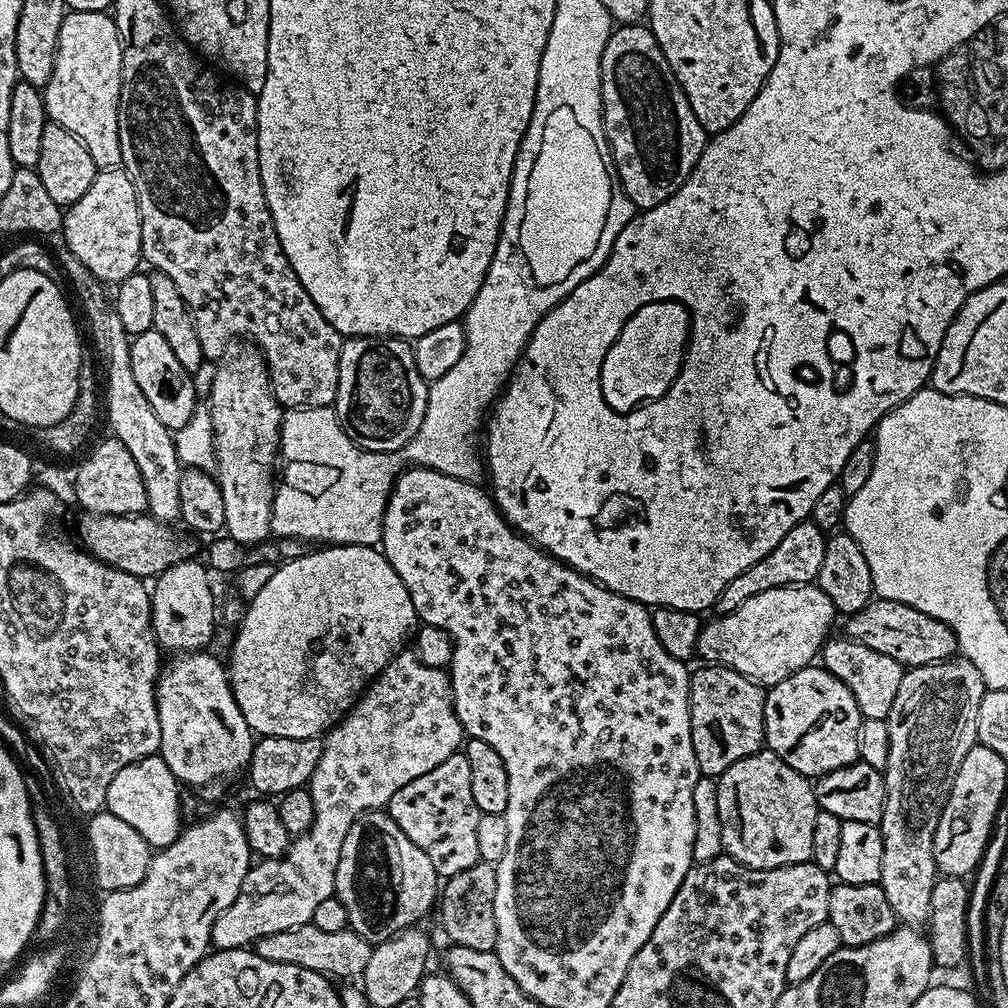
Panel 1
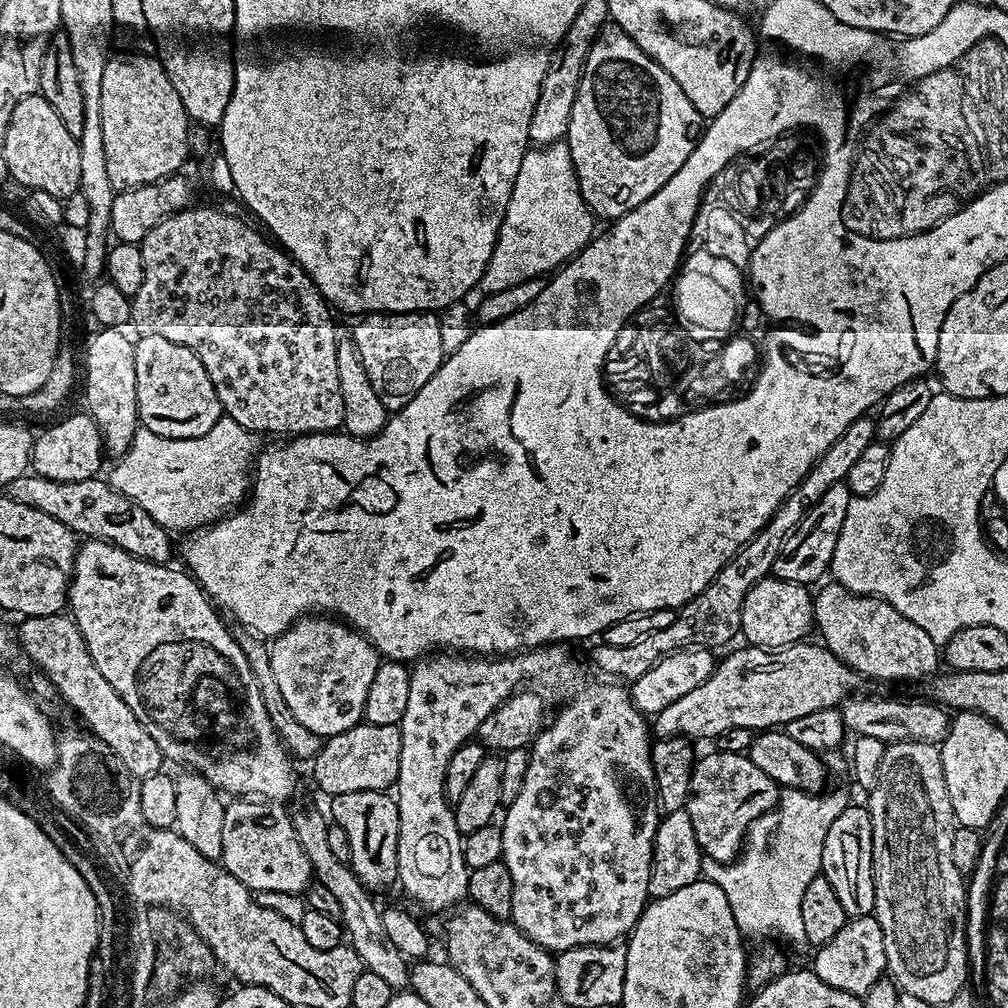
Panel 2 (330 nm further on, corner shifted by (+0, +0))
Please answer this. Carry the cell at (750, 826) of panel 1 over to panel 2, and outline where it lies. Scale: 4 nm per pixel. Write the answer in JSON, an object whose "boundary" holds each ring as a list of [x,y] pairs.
{"boundary":[[[713,750],[709,756],[701,755],[692,769],[692,785],[688,791],[687,809],[694,821],[694,834],[700,843],[700,851],[709,860],[717,860],[720,864],[730,864],[740,855],[744,838],[750,827],[762,814],[771,812],[780,799],[781,789],[770,778],[770,774],[762,774],[758,766],[742,752],[721,752]]]}

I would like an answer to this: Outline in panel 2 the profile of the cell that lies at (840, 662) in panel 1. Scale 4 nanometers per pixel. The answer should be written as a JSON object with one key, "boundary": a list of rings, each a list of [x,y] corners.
{"boundary":[[[767,576],[758,582],[746,594],[746,602],[742,602],[742,622],[739,635],[745,636],[749,645],[757,648],[785,648],[791,644],[801,643],[804,636],[814,628],[812,618],[813,593],[798,582],[786,582],[777,576]]]}

